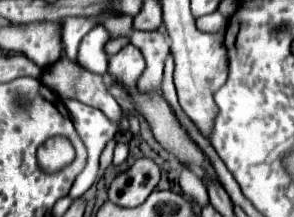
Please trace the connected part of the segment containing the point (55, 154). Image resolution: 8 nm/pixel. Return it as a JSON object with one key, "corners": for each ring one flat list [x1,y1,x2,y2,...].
{"corners":[[52,137,48,143,44,143,38,149,40,167,50,173,68,165,72,161,72,157,74,157,72,143,68,139,60,139,60,137]]}

